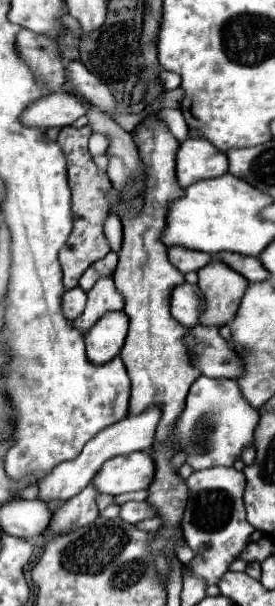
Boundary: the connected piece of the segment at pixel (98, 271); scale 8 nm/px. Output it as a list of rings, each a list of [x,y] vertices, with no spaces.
[[[111,251],[111,253],[107,253],[103,259],[99,259],[97,263],[93,263],[93,265],[81,275],[79,287],[85,289],[85,291],[89,291],[97,279],[101,279],[101,277],[105,277],[105,275],[111,275],[111,273],[115,271],[115,267],[117,267],[117,253]]]

